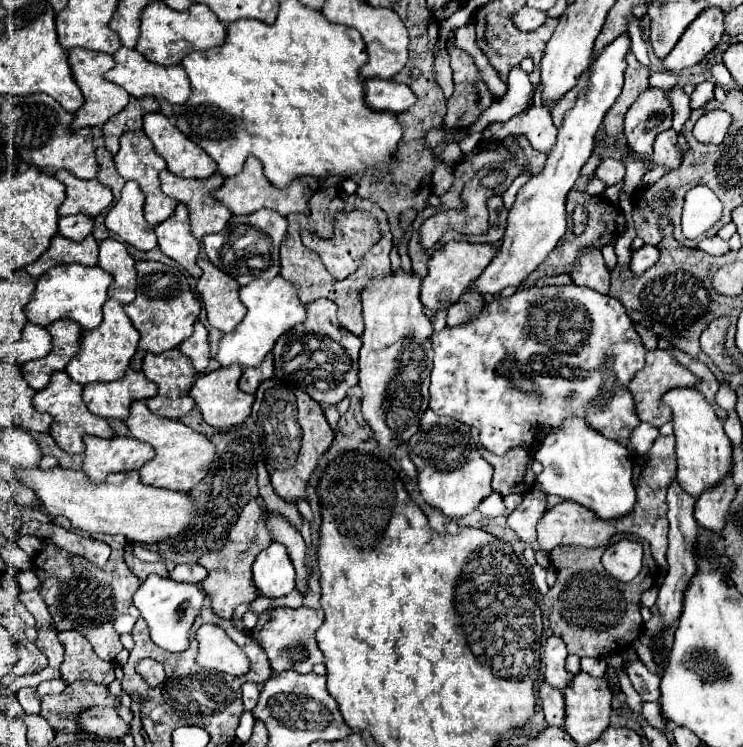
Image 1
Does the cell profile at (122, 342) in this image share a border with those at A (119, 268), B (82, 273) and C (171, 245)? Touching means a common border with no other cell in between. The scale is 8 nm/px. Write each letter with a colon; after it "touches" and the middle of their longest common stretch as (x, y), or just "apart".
A: touches (117, 300)
B: touches (102, 317)
C: apart

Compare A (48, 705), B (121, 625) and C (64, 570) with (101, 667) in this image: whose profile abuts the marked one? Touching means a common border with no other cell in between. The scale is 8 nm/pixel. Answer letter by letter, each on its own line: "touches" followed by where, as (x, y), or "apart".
A: touches (89, 681)
B: apart
C: touches (90, 644)

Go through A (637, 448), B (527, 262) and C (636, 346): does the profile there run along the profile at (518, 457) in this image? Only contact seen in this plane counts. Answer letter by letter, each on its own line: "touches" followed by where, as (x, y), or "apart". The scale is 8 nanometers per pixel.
A: apart
B: apart
C: touches (505, 452)

